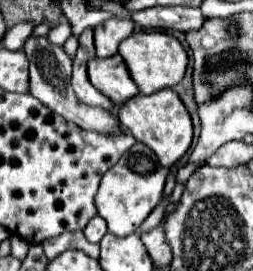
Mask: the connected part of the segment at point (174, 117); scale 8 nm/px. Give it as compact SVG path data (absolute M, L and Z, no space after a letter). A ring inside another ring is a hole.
M161 89L153 95L137 95L135 99L129 99L127 103L121 105L117 117L119 117L121 125L137 141L145 143L147 147L151 147L157 153L159 163L163 167L171 167L173 163L177 163L191 147L193 123L191 123L191 117L189 117L183 101L179 99L179 95L173 89Z

